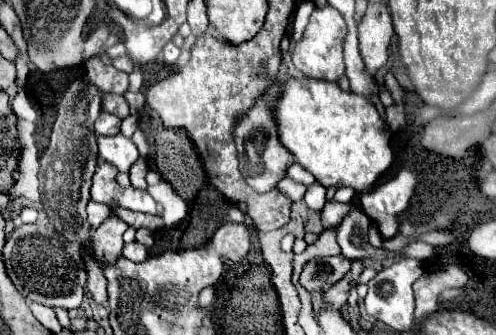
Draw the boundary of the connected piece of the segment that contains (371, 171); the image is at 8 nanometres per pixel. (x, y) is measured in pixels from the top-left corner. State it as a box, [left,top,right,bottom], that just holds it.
[276,78,394,192]

